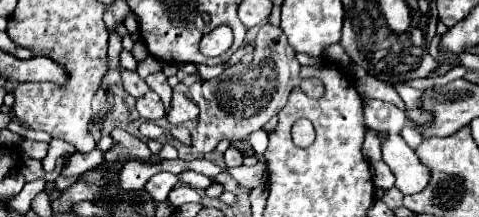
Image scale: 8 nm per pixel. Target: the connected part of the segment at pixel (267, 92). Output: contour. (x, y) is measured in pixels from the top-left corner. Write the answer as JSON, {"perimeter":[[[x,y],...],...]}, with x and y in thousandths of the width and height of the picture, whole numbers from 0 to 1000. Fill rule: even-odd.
{"perimeter":[[[553,101],[532,175],[532,240],[524,295],[491,295],[474,313],[461,350],[407,378],[395,406],[399,461],[415,488],[415,581],[403,618],[403,673],[432,710],[449,691],[457,645],[499,654],[511,645],[524,608],[545,599],[549,571],[582,525],[595,488],[603,424],[624,396],[624,313],[616,276],[616,230],[603,212],[587,120]]]}

